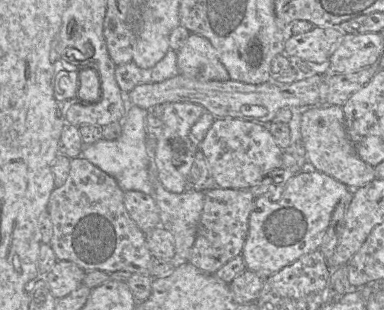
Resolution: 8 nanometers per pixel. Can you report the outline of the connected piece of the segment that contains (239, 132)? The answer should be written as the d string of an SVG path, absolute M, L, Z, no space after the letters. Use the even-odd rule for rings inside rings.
M236 118L215 119L198 144L217 187L249 189L264 176L282 166L283 150L264 125Z

